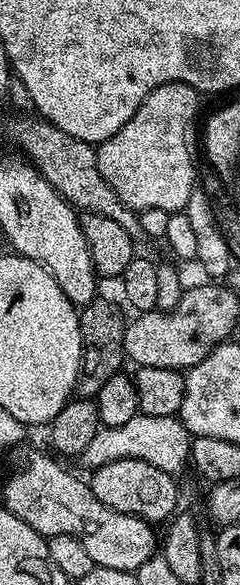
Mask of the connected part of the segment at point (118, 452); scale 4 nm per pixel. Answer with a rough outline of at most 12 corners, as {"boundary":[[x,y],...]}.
{"boundary":[[138,412],[98,429],[79,461],[92,471],[139,459],[177,475],[191,434],[177,417]]}

